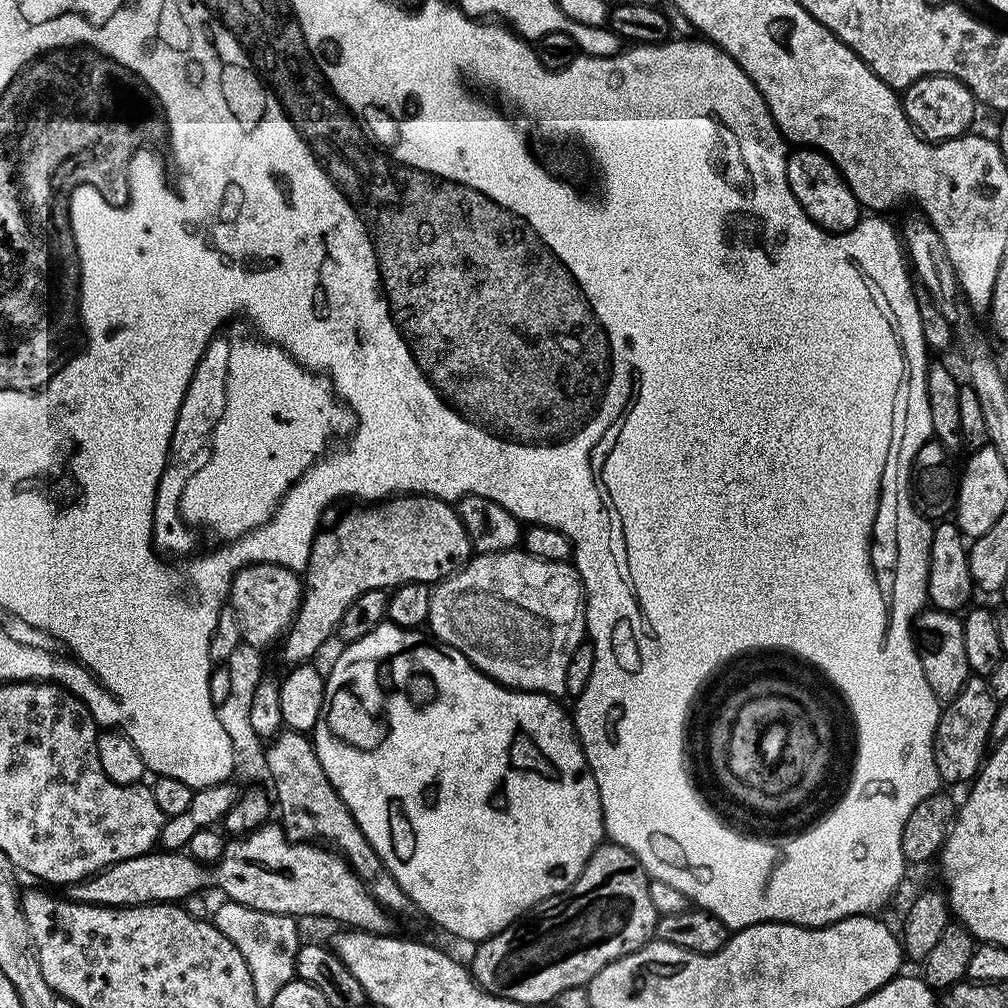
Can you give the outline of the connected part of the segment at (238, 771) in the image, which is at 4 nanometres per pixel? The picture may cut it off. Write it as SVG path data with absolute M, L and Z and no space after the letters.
M241 642L230 654L226 661L226 667L230 674L230 694L226 696L226 701L217 705L219 721L222 730L230 737L231 750L233 751L234 766L233 775L248 780L244 782L256 782L258 778L266 780L269 776L269 766L266 762L267 752L262 737L255 733L254 726L251 725L251 703L254 702L254 693L257 690L258 682L264 677L262 670L261 651L249 644Z

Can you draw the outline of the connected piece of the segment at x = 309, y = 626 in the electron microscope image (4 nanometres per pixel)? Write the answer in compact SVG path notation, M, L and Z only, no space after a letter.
M396 494L367 506L356 506L333 528L326 528L317 531L312 539L310 558L302 569L302 603L296 611L292 627L282 640L284 660L288 666L311 661L312 655L339 629L340 620L346 614L346 606L350 606L354 598L366 594L366 590L391 590L410 582L435 586L447 576L460 571L474 555L470 534L466 534L466 526L462 526L462 518L458 518L455 507L436 496Z

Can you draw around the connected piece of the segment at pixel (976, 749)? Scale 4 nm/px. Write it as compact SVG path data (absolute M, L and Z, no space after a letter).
M975 674L969 675L960 693L943 705L934 734L934 762L945 785L967 785L975 780L990 748L997 707L998 702L990 694L987 679Z

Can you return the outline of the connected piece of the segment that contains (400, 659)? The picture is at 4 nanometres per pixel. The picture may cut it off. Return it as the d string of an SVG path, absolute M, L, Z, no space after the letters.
M385 622L374 630L370 630L370 634L366 634L366 638L358 638L352 644L344 644L341 649L340 657L333 662L332 669L327 669L326 679L324 681L324 705L322 706L322 714L318 718L314 729L314 743L316 745L316 753L318 754L318 762L322 762L322 770L326 770L326 778L330 778L330 782L334 786L334 790L338 790L342 802L346 802L350 814L354 814L354 818L358 822L362 834L366 834L370 846L374 846L374 850L378 850L382 862L386 862L390 874L394 874L398 886L411 898L413 905L417 909L421 908L438 927L445 928L450 935L457 936L460 940L479 942L481 940L488 940L494 934L498 934L507 924L514 923L519 916L524 915L525 912L529 912L538 902L542 902L551 896L557 896L559 892L564 892L569 888L580 877L582 870L586 866L586 862L595 854L606 836L602 802L598 794L598 782L594 782L594 774L586 762L586 754L580 745L580 736L576 732L576 725L573 717L570 715L569 709L567 712L560 705L561 701L557 697L547 696L541 692L518 692L514 688L504 687L497 680L491 680L485 672L479 672L463 654L458 650L454 650L454 646L443 644L441 640L433 638L424 630L405 630L396 624Z

